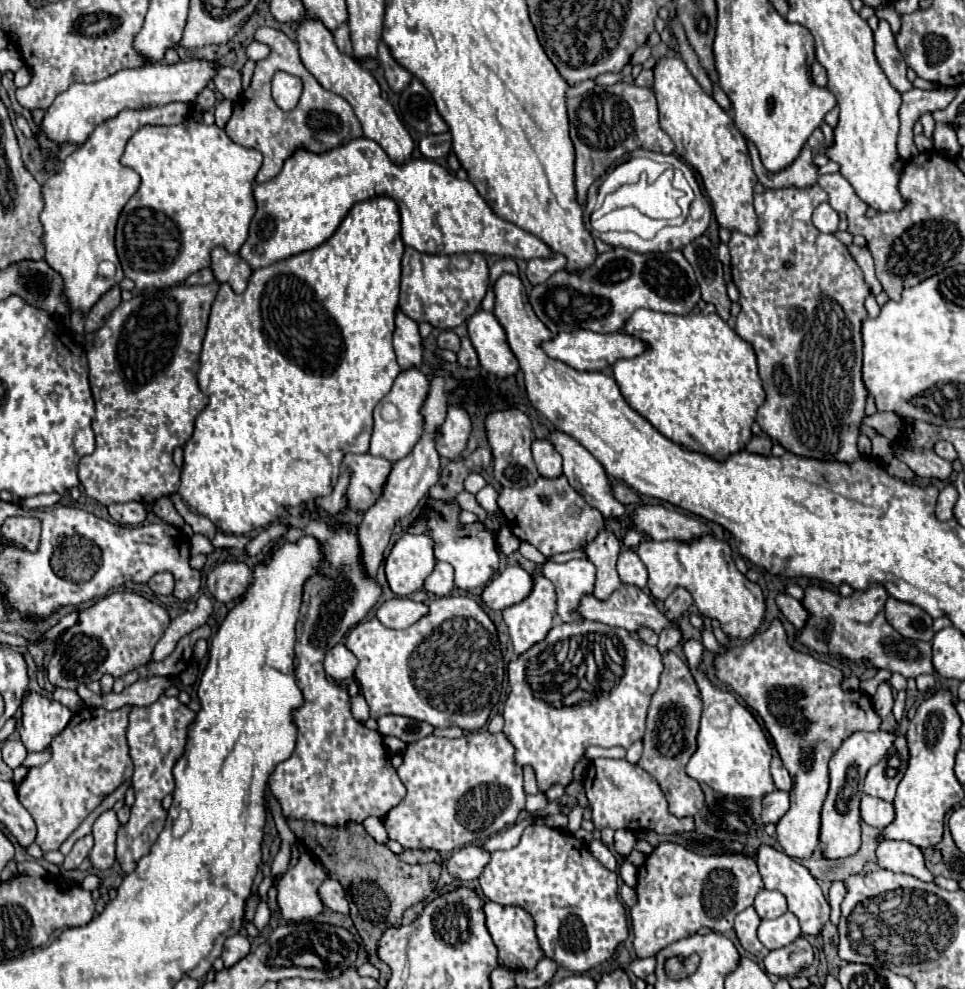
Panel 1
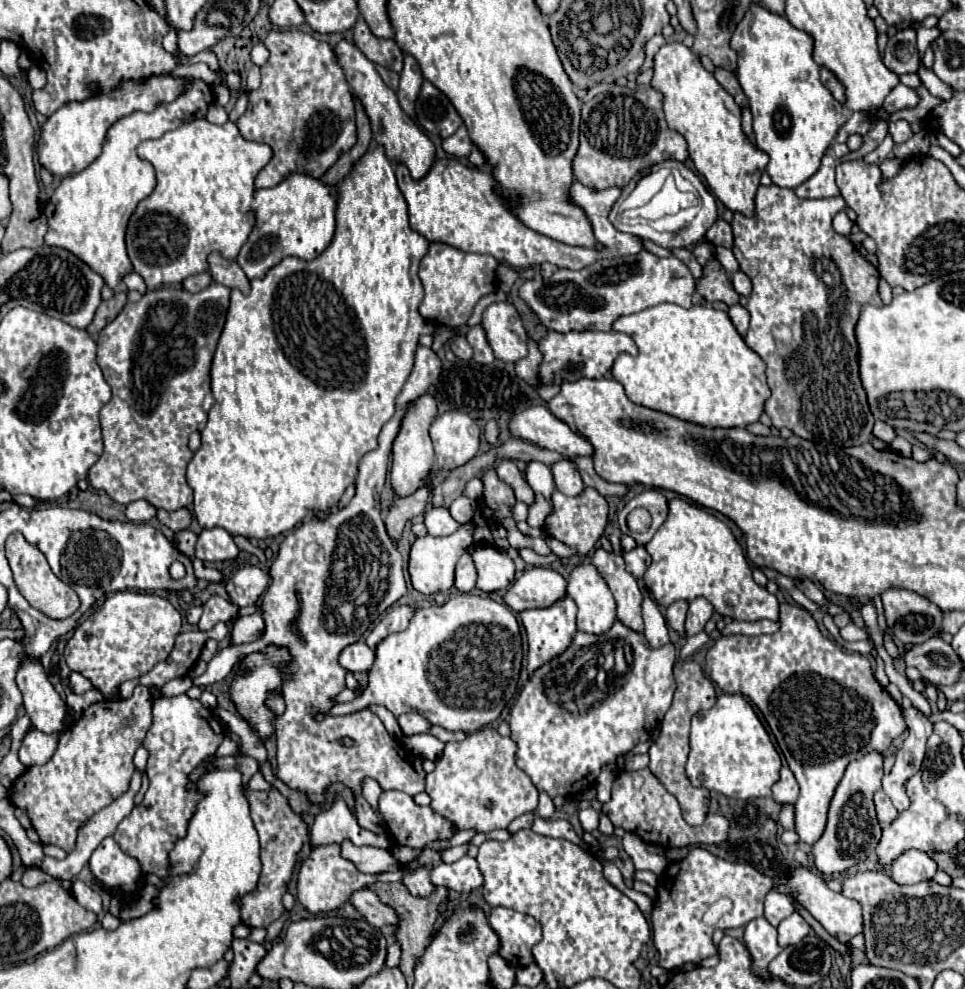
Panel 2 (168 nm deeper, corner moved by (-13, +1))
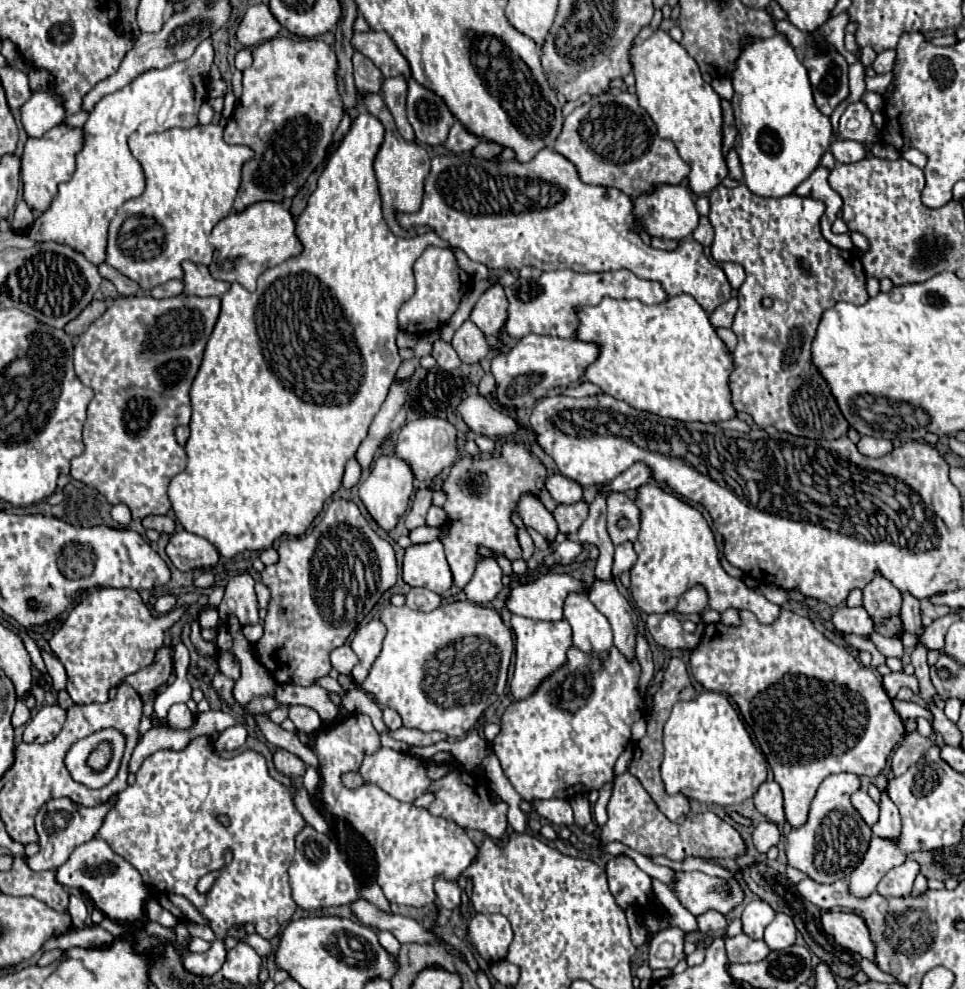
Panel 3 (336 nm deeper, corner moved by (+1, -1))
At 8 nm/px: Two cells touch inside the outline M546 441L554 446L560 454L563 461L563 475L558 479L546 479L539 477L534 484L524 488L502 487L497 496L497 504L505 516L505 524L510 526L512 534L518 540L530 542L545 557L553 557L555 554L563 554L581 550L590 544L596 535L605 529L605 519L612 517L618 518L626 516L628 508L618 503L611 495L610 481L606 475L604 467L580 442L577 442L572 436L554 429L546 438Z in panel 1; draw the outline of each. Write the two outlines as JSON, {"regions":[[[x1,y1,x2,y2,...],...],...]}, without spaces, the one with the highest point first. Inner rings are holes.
{"regions":[[[557,429,548,433,546,441,552,444,558,454,560,454,563,461,563,475,566,476,570,486,572,486,576,492,580,493,590,506,597,508,605,519,612,517,624,518,624,516,626,516,629,509,621,503,618,503,618,500,614,499,614,495,611,495,611,479,608,478,604,467,592,456,592,453,586,450,586,448,572,438,572,436]],[[565,475,558,477,558,479,539,477,534,484,524,488,502,487,497,496,497,504,504,513,505,524,510,526,512,534,518,540,530,542,545,557,581,550,590,544,590,541,594,540,601,530,605,529,605,518,602,517,601,512,590,506,582,495,570,486]]]}

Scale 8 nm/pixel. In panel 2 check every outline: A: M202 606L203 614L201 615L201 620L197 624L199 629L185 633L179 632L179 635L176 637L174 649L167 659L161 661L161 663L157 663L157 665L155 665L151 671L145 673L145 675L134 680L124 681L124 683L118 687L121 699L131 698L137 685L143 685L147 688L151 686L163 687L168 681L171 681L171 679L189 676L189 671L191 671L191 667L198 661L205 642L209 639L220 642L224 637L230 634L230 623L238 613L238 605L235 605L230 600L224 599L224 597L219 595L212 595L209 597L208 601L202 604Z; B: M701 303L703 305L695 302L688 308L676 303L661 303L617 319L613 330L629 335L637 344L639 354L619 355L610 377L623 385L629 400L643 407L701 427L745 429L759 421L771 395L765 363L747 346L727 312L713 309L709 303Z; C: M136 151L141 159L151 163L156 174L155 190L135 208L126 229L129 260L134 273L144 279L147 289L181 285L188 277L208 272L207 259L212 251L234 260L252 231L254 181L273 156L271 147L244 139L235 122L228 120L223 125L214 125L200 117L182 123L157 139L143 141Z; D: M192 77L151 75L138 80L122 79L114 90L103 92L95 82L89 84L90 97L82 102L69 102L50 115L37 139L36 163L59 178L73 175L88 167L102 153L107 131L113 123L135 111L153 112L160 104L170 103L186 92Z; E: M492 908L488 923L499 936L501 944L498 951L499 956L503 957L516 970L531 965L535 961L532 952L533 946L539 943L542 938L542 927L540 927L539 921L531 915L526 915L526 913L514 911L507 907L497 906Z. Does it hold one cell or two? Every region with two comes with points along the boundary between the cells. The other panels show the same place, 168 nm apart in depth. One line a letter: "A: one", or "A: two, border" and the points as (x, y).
A: two, border (229, 625), (219, 621), (207, 630), (198, 629)
B: one
C: one
D: one
E: one

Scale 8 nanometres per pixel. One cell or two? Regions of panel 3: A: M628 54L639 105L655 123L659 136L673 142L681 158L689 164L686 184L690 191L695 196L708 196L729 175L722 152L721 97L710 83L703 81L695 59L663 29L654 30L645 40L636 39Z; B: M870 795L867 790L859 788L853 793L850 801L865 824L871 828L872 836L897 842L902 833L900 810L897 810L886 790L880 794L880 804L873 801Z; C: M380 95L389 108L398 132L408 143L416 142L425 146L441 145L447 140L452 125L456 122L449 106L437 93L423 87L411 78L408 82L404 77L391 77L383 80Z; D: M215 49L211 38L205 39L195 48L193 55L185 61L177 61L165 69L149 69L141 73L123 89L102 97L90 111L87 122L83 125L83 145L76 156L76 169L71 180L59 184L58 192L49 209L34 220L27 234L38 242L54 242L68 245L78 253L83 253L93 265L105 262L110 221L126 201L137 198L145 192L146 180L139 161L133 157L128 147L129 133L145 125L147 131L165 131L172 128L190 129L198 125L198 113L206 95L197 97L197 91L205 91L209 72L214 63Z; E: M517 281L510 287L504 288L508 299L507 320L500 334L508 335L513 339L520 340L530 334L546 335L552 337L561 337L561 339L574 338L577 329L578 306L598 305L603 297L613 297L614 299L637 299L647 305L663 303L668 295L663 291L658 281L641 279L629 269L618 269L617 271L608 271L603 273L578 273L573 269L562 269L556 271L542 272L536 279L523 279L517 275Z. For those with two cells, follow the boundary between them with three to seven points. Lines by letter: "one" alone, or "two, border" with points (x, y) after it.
A: one
B: two, border (880, 804), (878, 818), (870, 827)
C: two, border (408, 82), (405, 116), (412, 127), (416, 141)
D: one
E: one

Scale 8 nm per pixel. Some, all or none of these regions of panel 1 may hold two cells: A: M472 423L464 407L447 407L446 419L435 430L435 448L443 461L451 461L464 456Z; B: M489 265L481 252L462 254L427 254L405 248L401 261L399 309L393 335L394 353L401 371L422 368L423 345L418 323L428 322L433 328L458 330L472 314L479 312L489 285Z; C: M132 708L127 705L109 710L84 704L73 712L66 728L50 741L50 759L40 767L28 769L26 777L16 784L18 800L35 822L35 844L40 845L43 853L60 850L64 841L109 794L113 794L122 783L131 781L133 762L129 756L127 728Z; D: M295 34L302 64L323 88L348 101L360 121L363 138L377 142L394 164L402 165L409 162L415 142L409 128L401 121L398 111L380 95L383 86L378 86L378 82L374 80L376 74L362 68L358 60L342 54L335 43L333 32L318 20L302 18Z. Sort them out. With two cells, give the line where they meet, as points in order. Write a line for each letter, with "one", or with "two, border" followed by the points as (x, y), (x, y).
A: one
B: two, border (398, 311), (408, 316), (417, 323)
C: one
D: one

